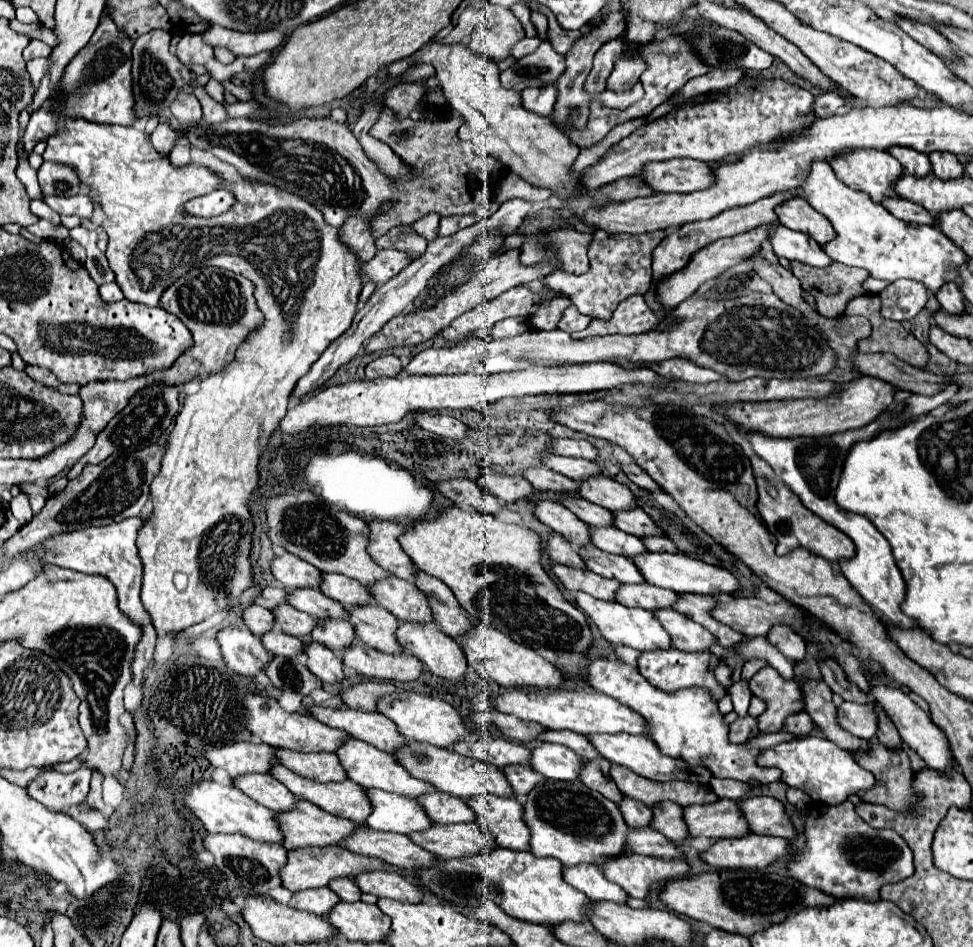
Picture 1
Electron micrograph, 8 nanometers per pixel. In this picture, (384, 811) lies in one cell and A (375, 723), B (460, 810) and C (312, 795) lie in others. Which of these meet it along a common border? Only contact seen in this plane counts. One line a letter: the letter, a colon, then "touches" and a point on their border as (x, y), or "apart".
A: apart
B: touches (424, 811)
C: touches (368, 803)

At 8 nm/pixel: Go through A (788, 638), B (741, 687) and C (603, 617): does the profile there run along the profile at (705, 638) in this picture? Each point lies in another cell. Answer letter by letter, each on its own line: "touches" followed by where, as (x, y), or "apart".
A: apart
B: apart
C: touches (662, 627)

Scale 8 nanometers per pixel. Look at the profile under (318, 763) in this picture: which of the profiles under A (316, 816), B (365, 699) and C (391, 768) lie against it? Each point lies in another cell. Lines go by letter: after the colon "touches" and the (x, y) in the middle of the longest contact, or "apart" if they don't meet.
A: apart
B: apart
C: touches (341, 765)

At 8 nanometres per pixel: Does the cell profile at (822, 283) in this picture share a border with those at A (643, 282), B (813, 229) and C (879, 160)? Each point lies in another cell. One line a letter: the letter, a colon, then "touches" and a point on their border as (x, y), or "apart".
A: apart
B: apart
C: apart

